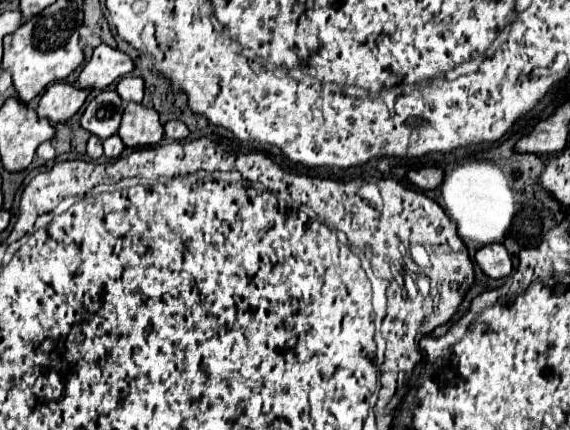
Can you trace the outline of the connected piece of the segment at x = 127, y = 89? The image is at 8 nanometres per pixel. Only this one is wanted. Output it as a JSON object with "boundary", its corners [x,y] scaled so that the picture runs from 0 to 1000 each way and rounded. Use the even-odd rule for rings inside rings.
{"boundary":[[[218,179],[211,184],[204,216],[214,226],[214,235],[235,235],[235,240],[249,240],[253,226],[253,188],[246,179]]]}

